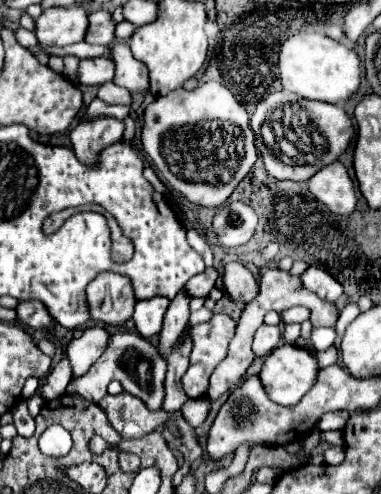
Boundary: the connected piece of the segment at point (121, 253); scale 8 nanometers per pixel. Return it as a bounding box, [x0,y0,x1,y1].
[90,204,134,262]

